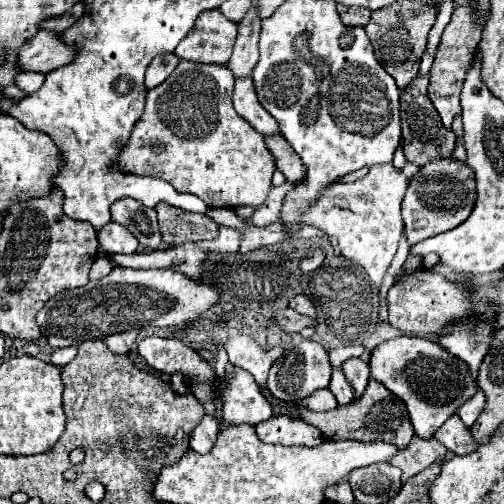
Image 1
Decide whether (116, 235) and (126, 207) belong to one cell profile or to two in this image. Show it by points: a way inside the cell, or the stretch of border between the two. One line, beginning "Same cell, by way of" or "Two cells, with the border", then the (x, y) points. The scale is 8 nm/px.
Two cells, with the border (113, 221), (117, 222), (118, 224), (121, 224), (122, 226), (124, 226), (124, 228), (127, 228), (138, 239), (141, 248)

